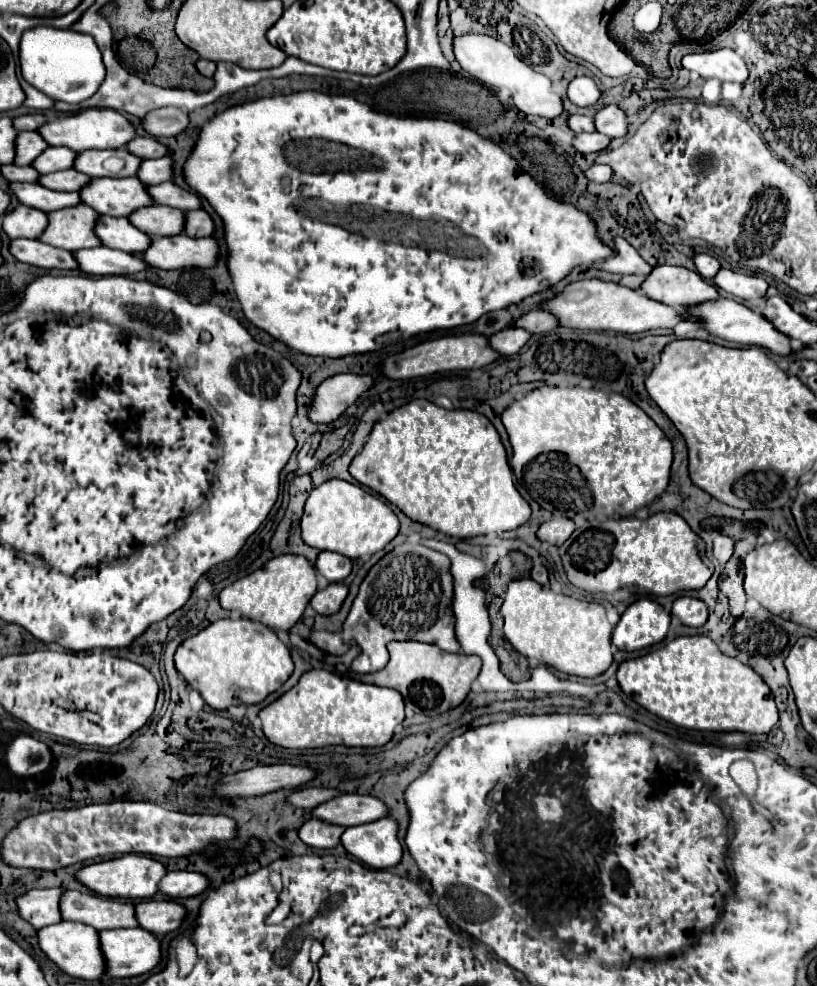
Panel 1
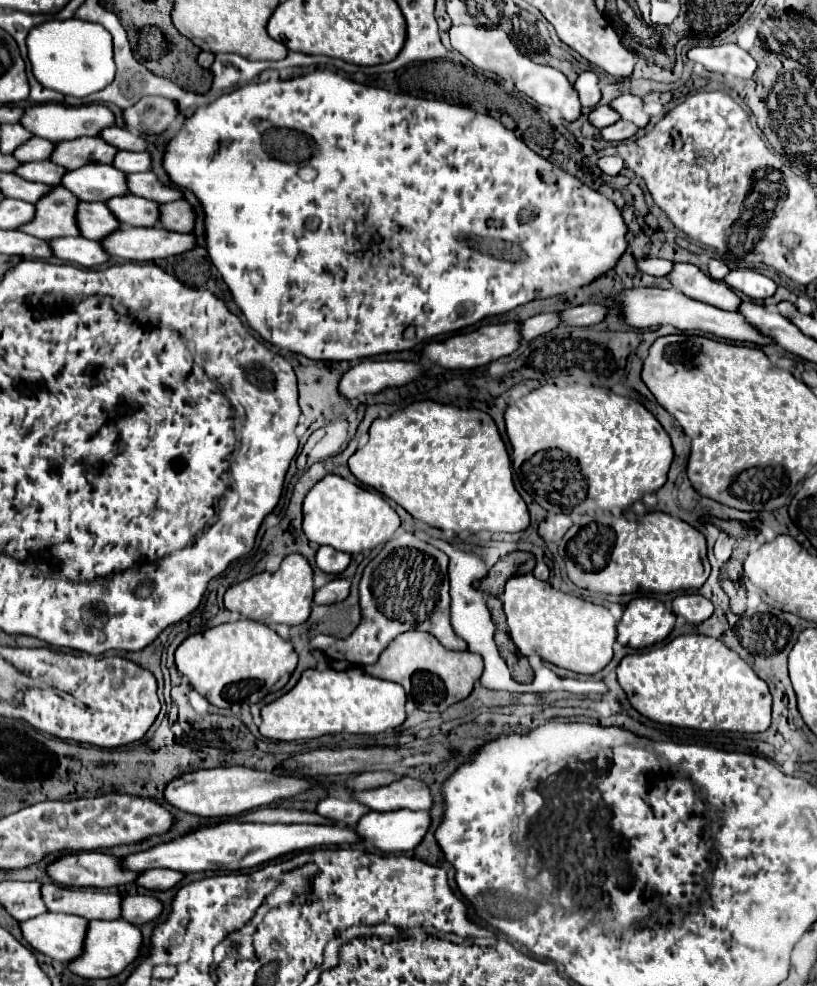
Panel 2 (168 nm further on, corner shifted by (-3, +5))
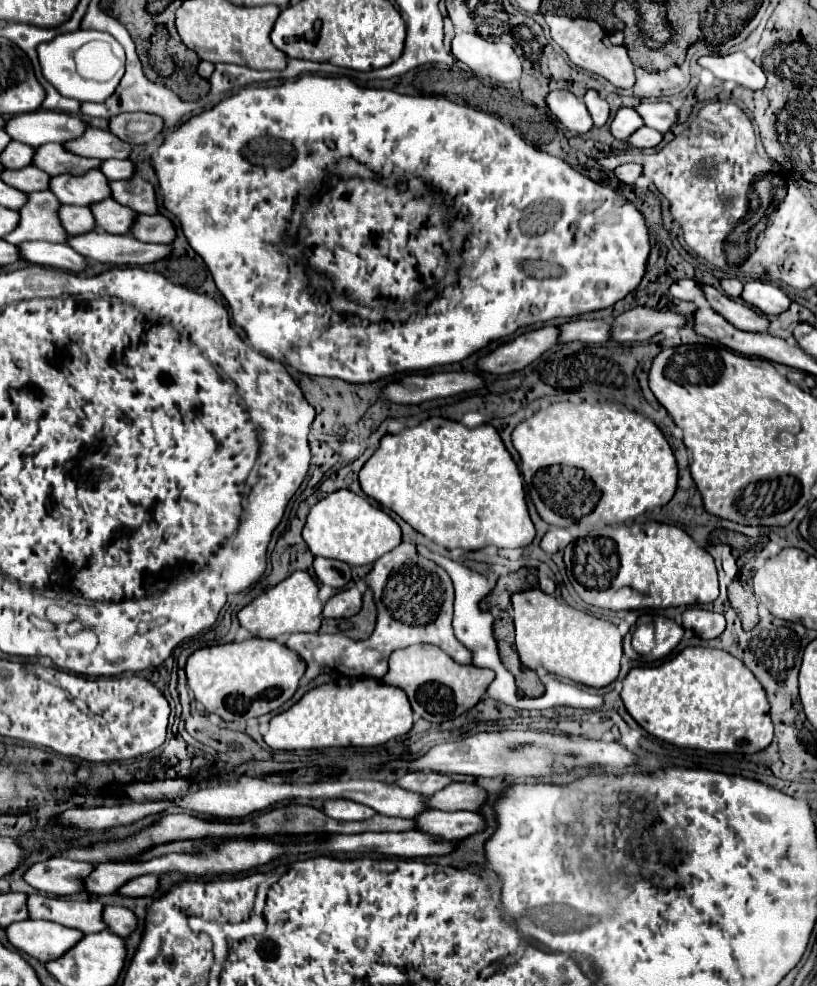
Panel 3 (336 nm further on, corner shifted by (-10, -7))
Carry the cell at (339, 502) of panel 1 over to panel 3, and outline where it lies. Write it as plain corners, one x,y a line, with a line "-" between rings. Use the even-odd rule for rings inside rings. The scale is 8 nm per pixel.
336,490
316,502
308,512
302,536
314,556
342,560
350,566
372,564
386,552
394,550
402,540
400,526
386,512
350,490

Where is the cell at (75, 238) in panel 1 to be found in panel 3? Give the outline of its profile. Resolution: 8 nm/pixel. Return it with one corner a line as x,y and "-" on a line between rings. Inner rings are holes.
50,190
28,194
26,206
20,210
22,222
18,224
18,230
10,232
4,240
10,244
34,242
34,240
66,244
68,234
62,228
62,222
58,216
60,206
62,204

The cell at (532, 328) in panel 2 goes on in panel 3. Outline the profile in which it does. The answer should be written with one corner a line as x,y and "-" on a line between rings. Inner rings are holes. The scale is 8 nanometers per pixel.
574,320
574,322
564,322
558,326
558,342
586,342
586,344
598,344
608,340
608,330
610,324
604,320

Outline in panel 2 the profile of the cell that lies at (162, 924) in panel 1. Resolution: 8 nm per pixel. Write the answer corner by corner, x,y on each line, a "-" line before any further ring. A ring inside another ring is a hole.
125,896
123,898
123,920
141,926
155,920
161,914
161,902
153,896

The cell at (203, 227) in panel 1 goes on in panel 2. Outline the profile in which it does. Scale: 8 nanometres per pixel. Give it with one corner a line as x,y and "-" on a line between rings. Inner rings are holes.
175,200
159,206
159,224
171,232
191,232
195,212
187,200

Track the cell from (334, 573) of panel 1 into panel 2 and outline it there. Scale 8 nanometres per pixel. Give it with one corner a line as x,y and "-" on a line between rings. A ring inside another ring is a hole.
319,546
315,554
315,564
327,574
341,574
351,562
351,556
339,550
333,550
331,546

